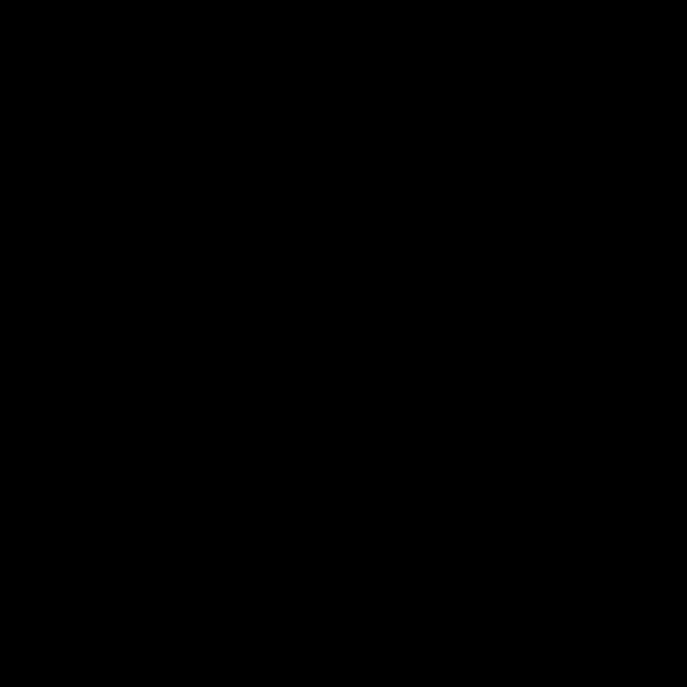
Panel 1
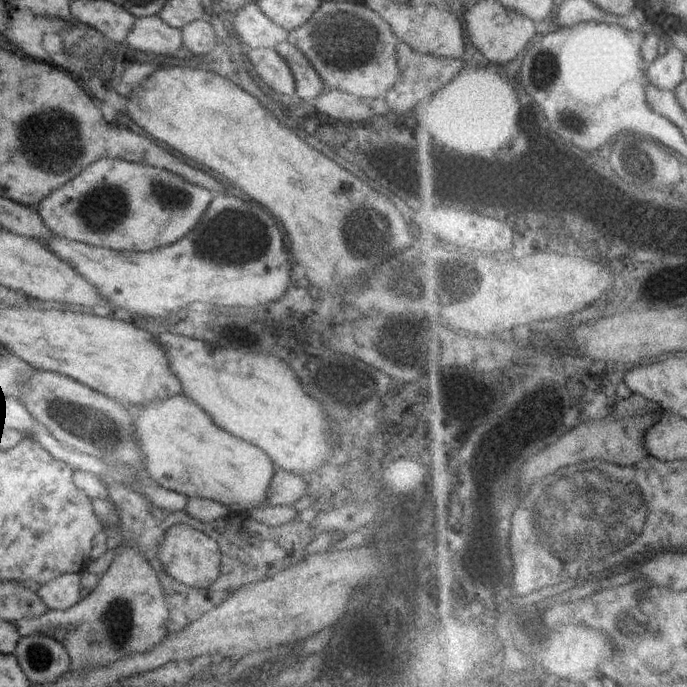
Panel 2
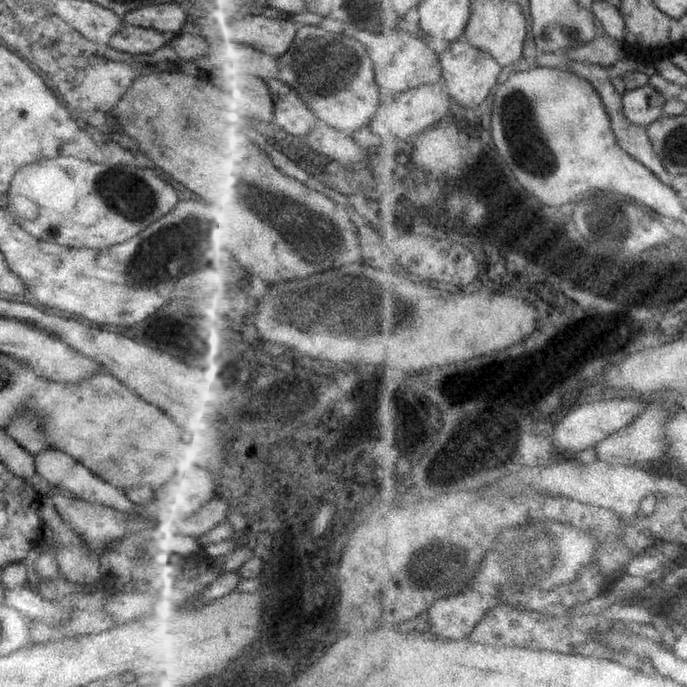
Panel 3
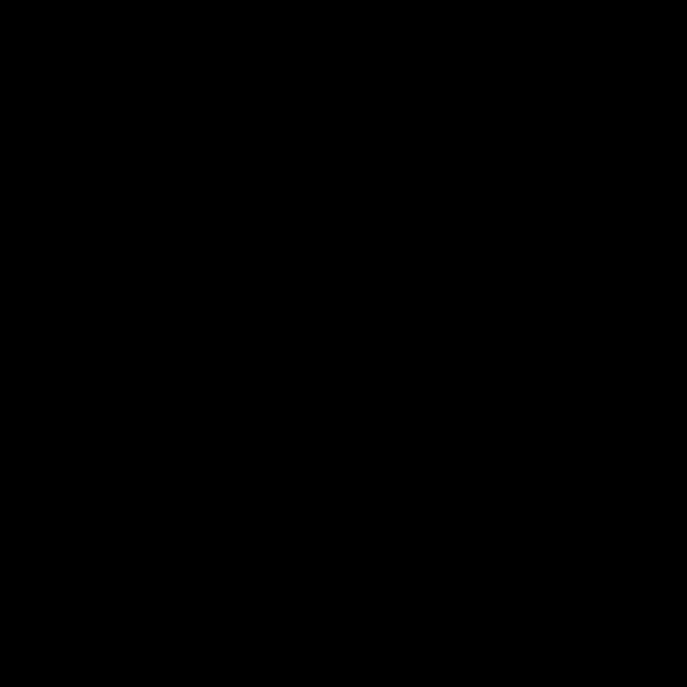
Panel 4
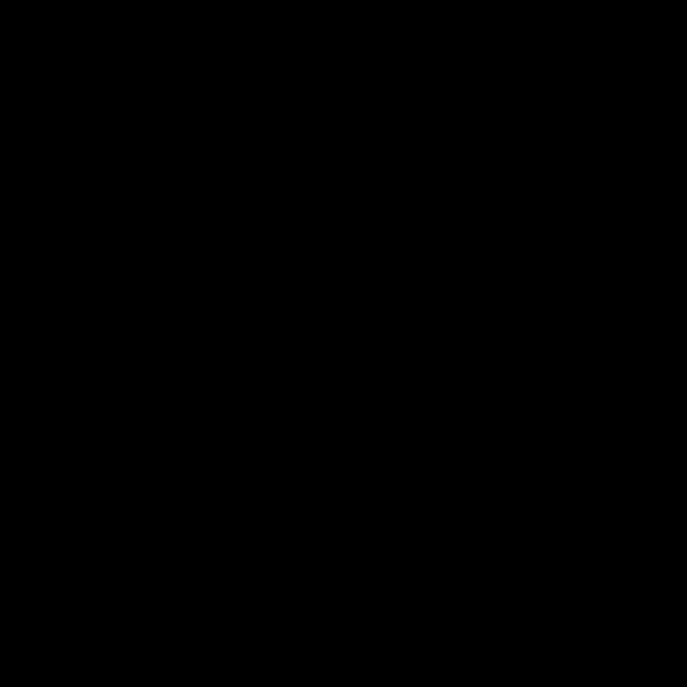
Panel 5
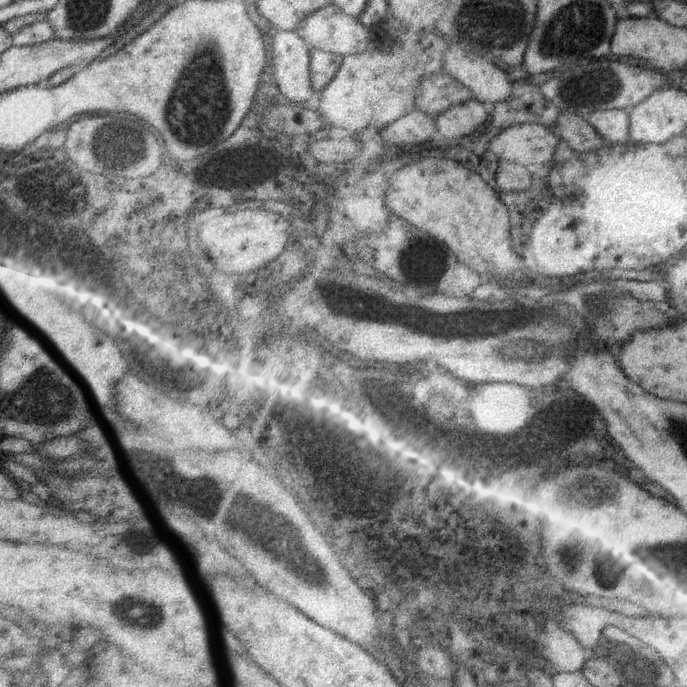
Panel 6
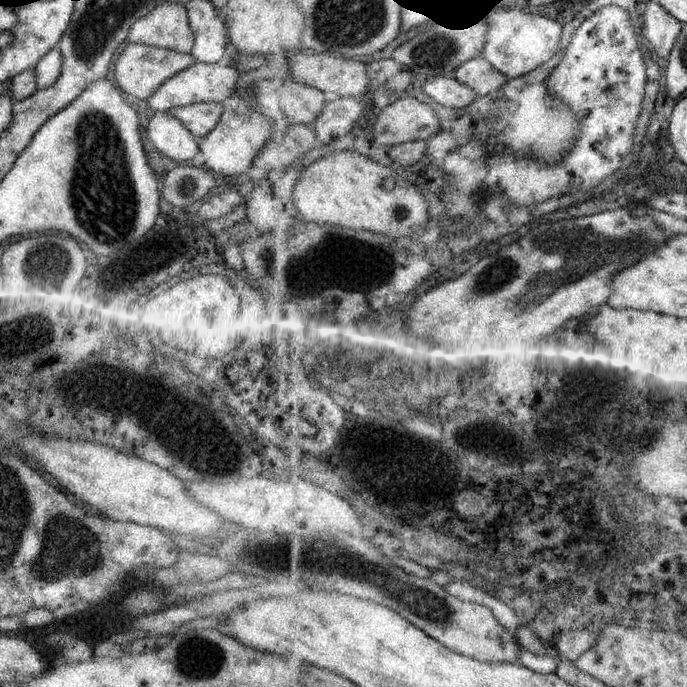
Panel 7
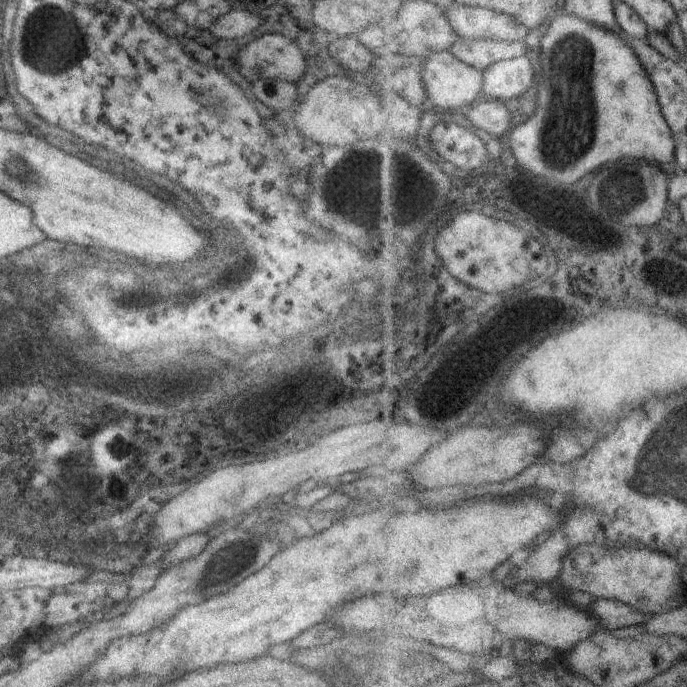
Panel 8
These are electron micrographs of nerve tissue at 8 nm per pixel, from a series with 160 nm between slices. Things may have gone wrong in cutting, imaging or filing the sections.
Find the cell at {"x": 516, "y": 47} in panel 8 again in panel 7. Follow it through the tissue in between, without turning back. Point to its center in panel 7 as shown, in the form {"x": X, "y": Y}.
{"x": 199, "y": 118}

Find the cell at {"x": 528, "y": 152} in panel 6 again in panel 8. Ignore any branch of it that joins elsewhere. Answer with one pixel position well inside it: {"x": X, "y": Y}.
{"x": 272, "y": 57}

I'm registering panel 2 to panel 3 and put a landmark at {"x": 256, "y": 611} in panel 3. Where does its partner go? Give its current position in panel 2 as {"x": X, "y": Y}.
{"x": 313, "y": 580}

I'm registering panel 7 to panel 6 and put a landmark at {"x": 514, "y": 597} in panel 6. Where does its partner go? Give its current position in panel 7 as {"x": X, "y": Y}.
{"x": 585, "y": 551}

